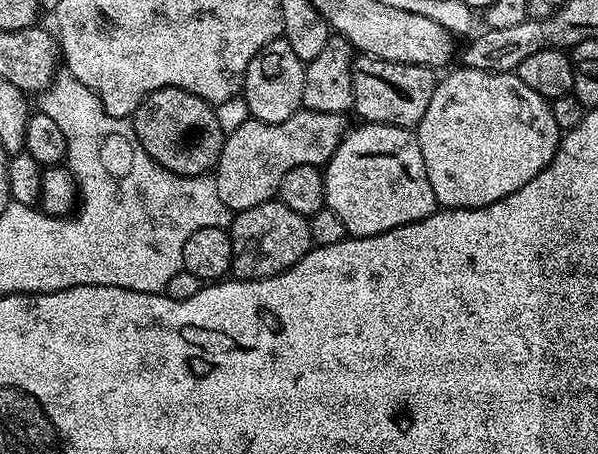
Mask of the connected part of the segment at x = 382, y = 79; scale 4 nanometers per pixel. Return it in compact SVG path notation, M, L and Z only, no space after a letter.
M359 54L351 62L351 81L353 112L360 116L360 121L414 129L429 107L429 98L433 98L437 76L425 66L378 60L375 56Z

